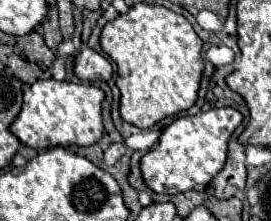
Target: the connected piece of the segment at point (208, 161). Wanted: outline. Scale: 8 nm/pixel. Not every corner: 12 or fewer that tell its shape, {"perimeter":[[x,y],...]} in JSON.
{"perimeter":[[232,107],[174,119],[140,159],[146,187],[206,187],[242,123]]}

